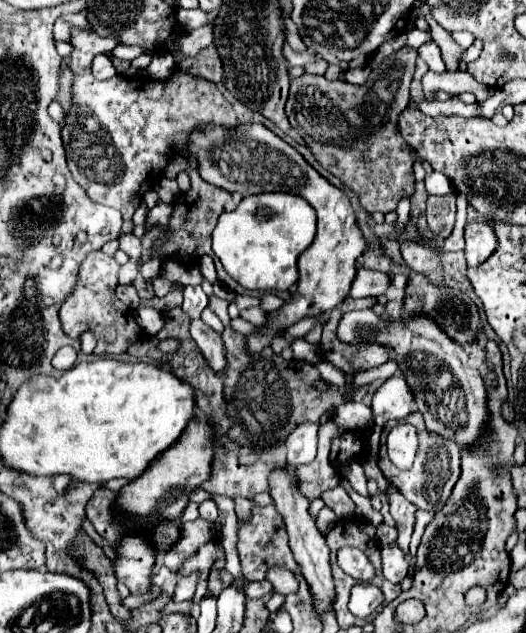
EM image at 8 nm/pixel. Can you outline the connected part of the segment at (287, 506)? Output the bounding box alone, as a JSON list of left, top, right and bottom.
[269,469,335,615]

